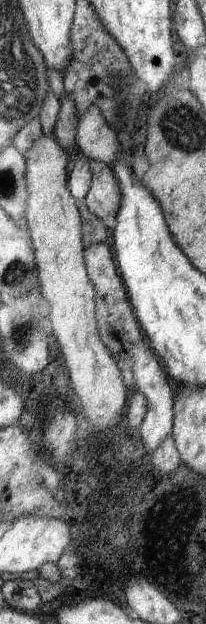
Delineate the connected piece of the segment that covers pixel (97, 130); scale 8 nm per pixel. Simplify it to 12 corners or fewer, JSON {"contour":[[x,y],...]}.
{"contour":[[96,106],[80,116],[76,144],[88,159],[114,166],[117,132]]}

